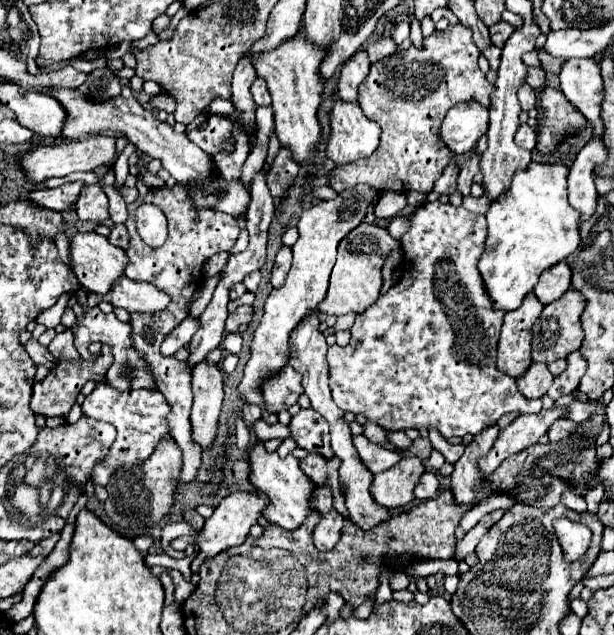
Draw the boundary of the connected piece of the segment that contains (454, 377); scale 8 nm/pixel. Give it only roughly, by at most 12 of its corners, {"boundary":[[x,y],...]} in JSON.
{"boundary":[[411,214],[399,282],[327,352],[385,432],[537,414],[499,372],[483,214]]}

